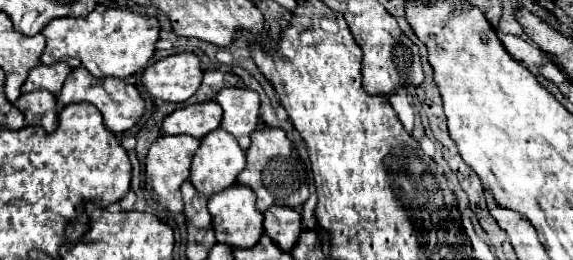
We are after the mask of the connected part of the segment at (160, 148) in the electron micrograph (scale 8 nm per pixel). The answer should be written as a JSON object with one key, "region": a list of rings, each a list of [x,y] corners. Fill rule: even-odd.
{"region":[[[161,135],[159,139],[153,141],[153,145],[149,147],[149,153],[145,157],[145,179],[149,181],[151,189],[157,195],[157,201],[173,211],[173,213],[181,213],[183,211],[183,199],[181,199],[181,183],[189,177],[189,165],[191,165],[191,157],[199,147],[199,139],[191,137],[191,135],[177,135],[177,137],[167,137]]]}

